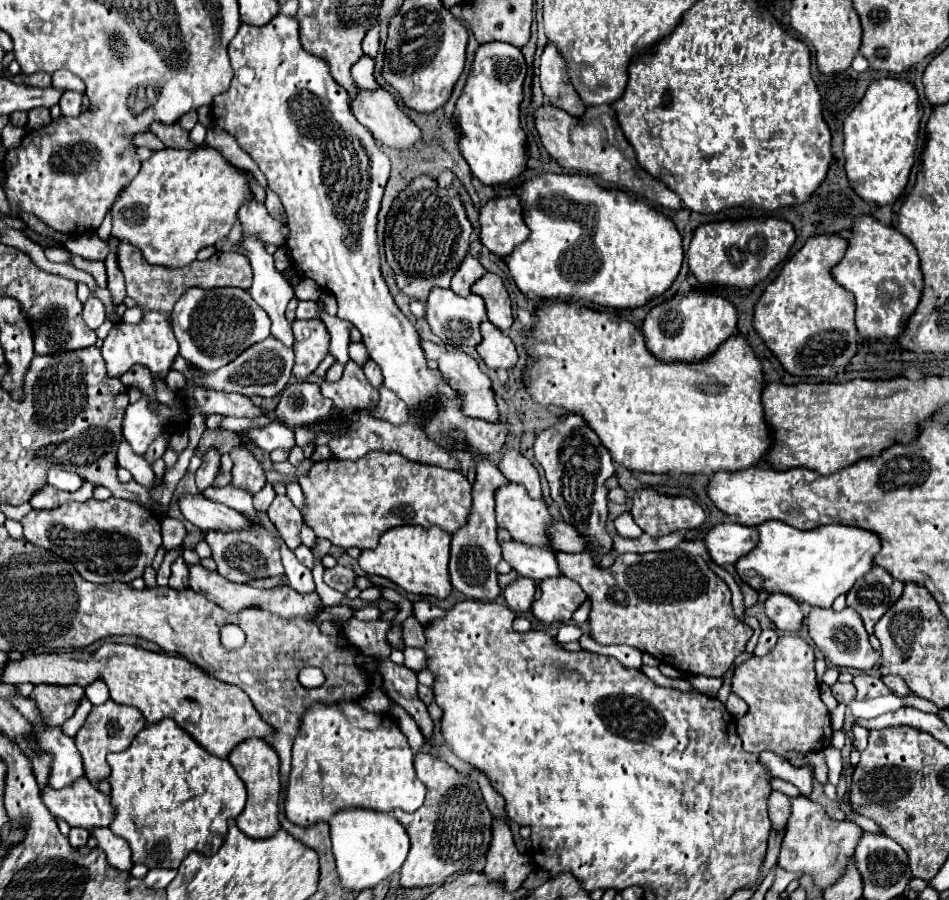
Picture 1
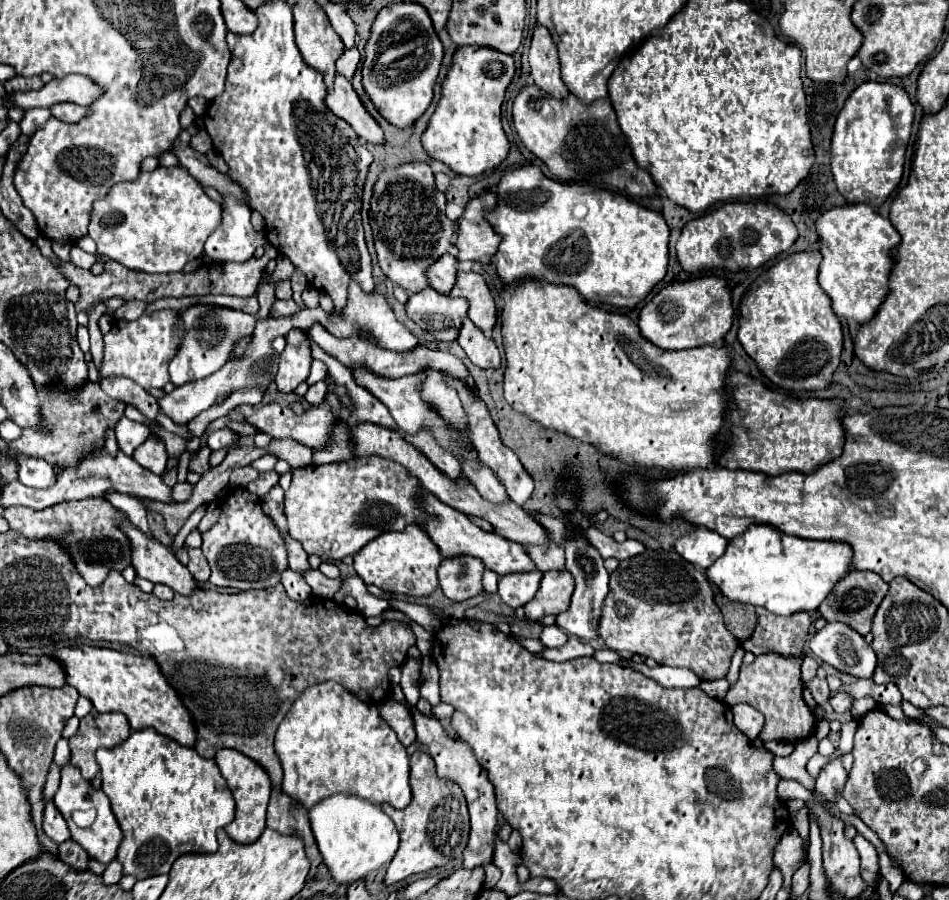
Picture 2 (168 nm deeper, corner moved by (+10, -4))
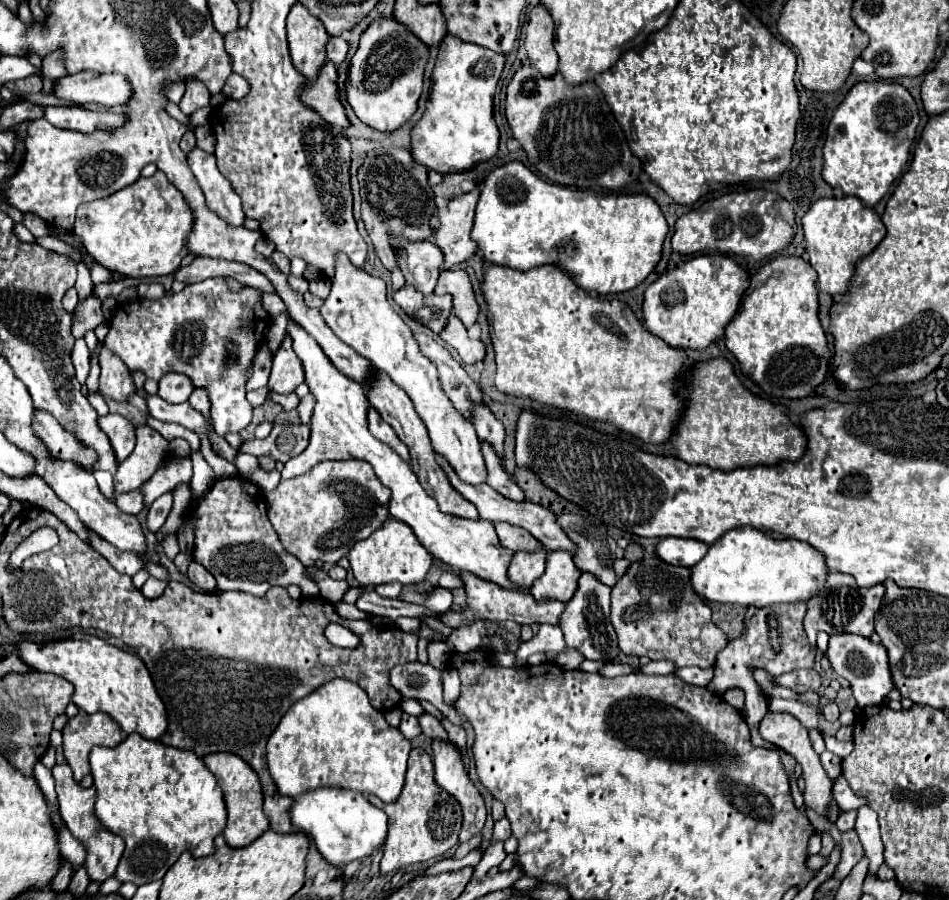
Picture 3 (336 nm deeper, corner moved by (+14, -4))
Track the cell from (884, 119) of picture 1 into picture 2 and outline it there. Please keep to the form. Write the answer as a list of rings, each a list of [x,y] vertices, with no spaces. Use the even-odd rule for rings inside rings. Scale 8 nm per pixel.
[[[866,81],[844,103],[832,135],[832,175],[848,203],[866,203],[878,209],[900,185],[904,153],[914,119],[908,93],[892,83]]]

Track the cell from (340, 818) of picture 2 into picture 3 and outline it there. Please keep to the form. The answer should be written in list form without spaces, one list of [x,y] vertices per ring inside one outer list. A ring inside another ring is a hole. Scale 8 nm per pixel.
[[[318,787],[318,791],[306,791],[306,795],[298,795],[288,813],[292,825],[306,835],[312,835],[320,855],[336,867],[368,857],[374,849],[384,845],[388,833],[386,813],[370,805],[358,791]]]

